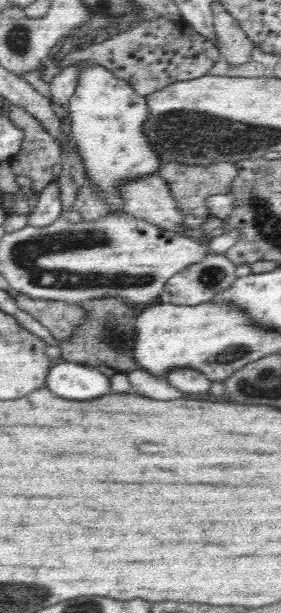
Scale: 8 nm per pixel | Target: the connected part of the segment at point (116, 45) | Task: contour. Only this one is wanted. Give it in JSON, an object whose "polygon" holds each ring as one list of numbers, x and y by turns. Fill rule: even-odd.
{"polygon":[[165,17,144,20,133,25,129,30,119,33,98,44,78,47,68,53,58,63,52,60,46,62,41,73,43,82,51,82,63,68,83,60,100,64,113,76,128,82,139,96,147,96,169,84,193,80,206,75,220,59,219,50,215,42,201,36,189,23,180,19,176,22]]}

